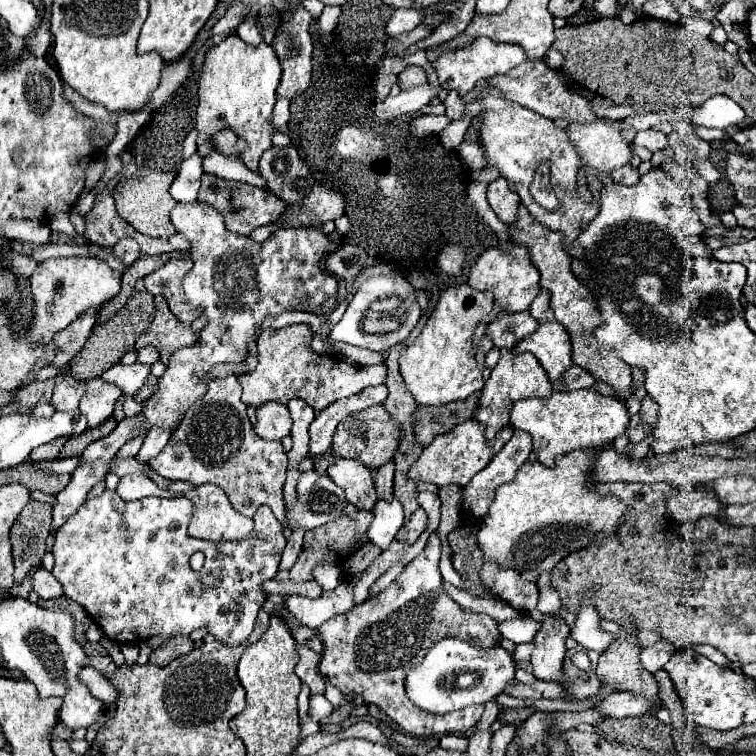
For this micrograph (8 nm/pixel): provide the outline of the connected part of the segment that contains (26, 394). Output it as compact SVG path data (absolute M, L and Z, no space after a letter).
M53 378L47 382L33 382L19 390L19 404L23 408L31 408L39 402L39 398L51 398L53 392Z

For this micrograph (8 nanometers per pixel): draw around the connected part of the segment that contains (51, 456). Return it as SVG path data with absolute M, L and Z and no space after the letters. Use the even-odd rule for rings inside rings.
M57 438L49 444L43 444L39 446L37 450L33 450L33 454L29 456L31 462L41 462L41 460L55 460L59 456L59 450L63 448L63 444L67 442L67 438Z

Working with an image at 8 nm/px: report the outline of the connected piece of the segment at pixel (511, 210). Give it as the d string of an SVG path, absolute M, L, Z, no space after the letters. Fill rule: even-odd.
M497 178L489 182L487 200L493 212L499 216L499 220L507 226L517 222L517 210L519 210L519 196L509 190L505 178Z

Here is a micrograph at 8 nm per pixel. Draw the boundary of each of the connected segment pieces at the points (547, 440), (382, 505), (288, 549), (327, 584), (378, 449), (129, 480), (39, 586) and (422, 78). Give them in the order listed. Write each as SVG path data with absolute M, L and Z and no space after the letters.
M589 390L553 392L549 398L519 400L511 408L511 424L533 436L533 450L541 464L555 466L555 458L579 448L597 448L611 444L625 434L629 424L627 406L613 396L601 396Z
M395 498L391 502L379 500L373 508L373 522L367 532L369 542L385 550L401 526L403 526L403 506L399 504L399 500Z
M295 530L295 532L293 532L289 538L287 538L287 546L285 546L285 550L283 550L279 570L289 570L289 568L295 564L297 556L299 556L299 552L301 552L303 534L305 534L303 530Z
M319 566L313 572L313 580L321 582L323 590L335 590L337 582L341 580L341 570L339 570L339 566L325 566L325 568Z
M373 406L355 414L349 414L345 422L339 422L335 436L333 436L333 456L339 458L355 458L363 462L369 470L379 470L385 466L385 462L391 462L395 458L395 452L399 448L399 426L391 418L391 414L381 406Z
M145 474L123 476L117 484L116 492L123 500L139 500L139 498L145 498L145 496L163 496L163 498L171 498L173 496L173 492L159 488Z
M39 568L33 576L33 590L41 600L51 600L51 598L59 598L63 596L63 586L55 580L55 576L51 572L47 572L45 568Z
M407 66L401 74L399 74L399 88L401 90L407 90L407 88L413 88L413 86L421 86L427 82L427 76L425 72L419 68L419 66Z

